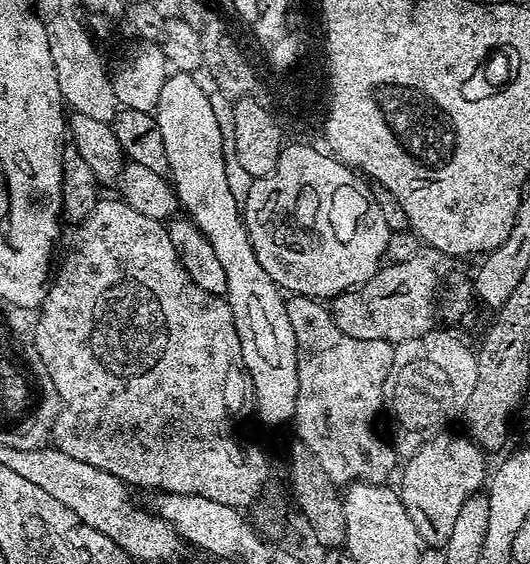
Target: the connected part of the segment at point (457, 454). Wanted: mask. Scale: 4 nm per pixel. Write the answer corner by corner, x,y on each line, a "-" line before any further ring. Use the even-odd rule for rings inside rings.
441,430
417,444
417,453
404,461
399,495
407,518
419,530
422,541
429,546
444,546
454,529
459,508
478,491
476,476
484,477
486,453
468,435
452,436

